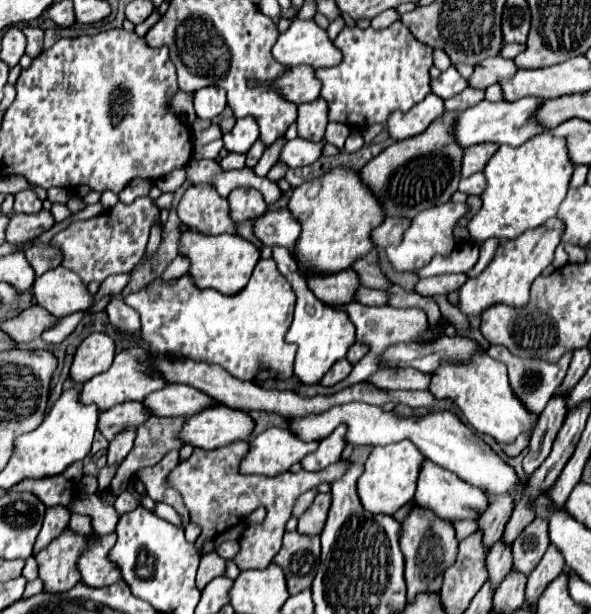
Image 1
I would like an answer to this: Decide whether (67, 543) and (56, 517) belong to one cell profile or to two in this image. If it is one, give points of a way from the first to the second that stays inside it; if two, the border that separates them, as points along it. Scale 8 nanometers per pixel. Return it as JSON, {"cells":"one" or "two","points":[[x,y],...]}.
{"cells":"two","points":[[35,557],[45,547],[48,547],[50,542],[55,541],[59,535],[62,535],[62,532],[68,527]]}

